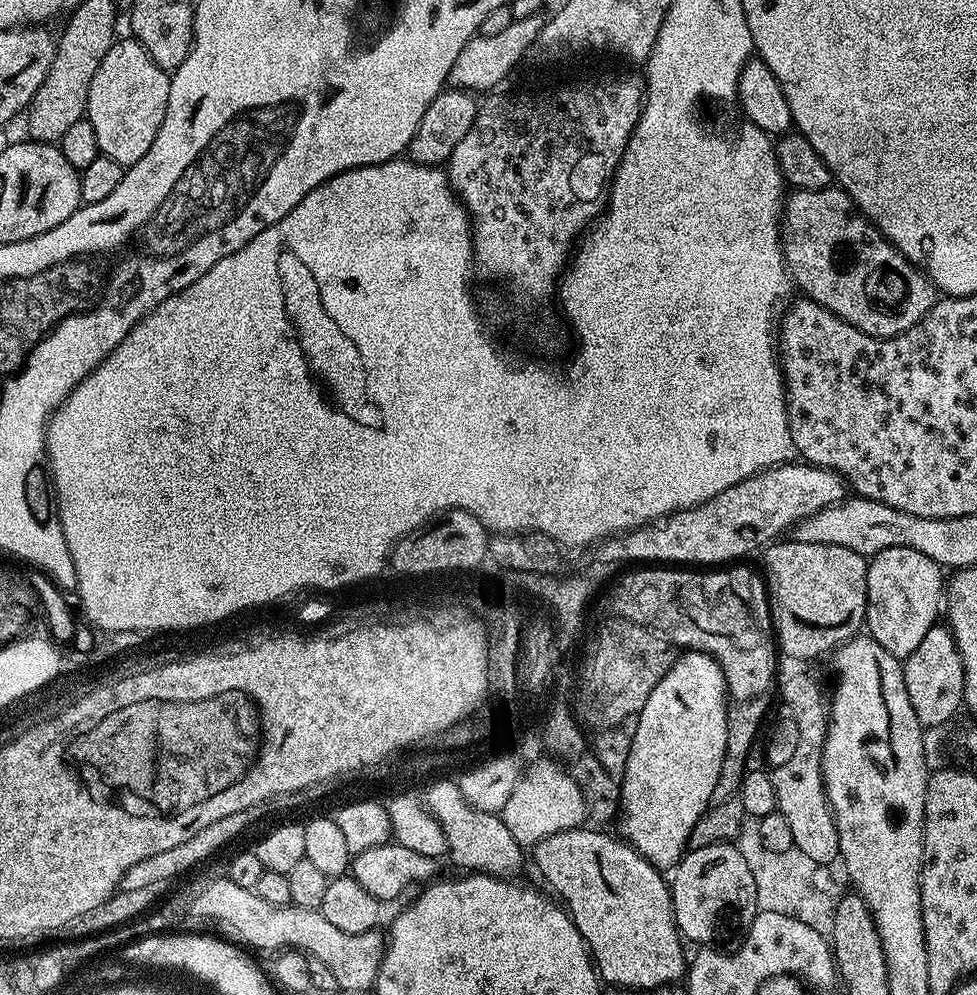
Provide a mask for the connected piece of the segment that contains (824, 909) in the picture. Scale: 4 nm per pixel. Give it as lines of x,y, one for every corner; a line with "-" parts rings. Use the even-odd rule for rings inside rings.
756,822
745,823
734,843
742,858
746,858
750,874
754,874
756,906
759,911
786,914
790,918
798,918
798,922
806,922
806,926
814,930
831,933
836,903
840,901
842,889
829,865
814,862
814,858
809,858
807,854
802,854
802,850
794,847
781,852
766,850
766,846
762,846
760,825

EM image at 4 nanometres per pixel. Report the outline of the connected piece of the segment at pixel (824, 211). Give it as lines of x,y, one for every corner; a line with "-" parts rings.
839,186
822,190
795,189
782,204
782,243
784,267
793,285
799,291
801,288
807,299
818,302
838,318
850,322
850,326
871,336
887,338
910,330
910,326
918,323
937,302
936,285
862,215
856,203

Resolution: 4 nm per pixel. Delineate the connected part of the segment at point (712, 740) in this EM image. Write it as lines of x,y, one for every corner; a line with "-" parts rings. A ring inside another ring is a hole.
688,650
676,656
665,676
650,691
645,705
635,721
632,742
627,745
629,758
619,781
619,835
632,845
642,858
661,870
680,863
688,848
692,827
704,817
711,805
711,795
717,785
719,770
726,754
727,726
730,709
730,689
724,669
714,656
699,650

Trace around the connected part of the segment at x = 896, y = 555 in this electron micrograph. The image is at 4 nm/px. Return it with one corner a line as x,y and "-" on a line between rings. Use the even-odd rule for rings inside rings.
890,546
868,560
868,615
866,632
891,656
907,658
918,650
926,630
937,627
946,596
946,576
941,565
926,554
906,546

